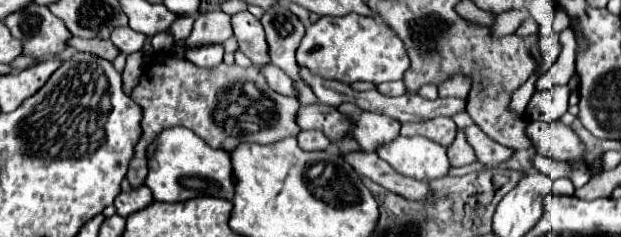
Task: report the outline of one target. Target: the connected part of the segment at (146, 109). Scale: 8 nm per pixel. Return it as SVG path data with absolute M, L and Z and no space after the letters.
M160 53L154 57L154 61L148 63L144 69L138 87L132 91L132 99L142 107L142 135L134 147L134 157L130 159L128 165L128 175L126 179L130 181L132 187L144 185L146 179L146 147L154 141L154 137L160 133L160 129L170 129L170 127L186 127L192 129L198 137L202 137L210 147L214 149L224 149L230 151L240 143L274 143L280 141L282 137L296 137L298 125L294 121L296 111L300 109L300 103L296 97L286 97L280 93L274 93L266 77L256 65L250 67L238 67L238 65L218 65L214 69L202 69L196 67L188 59L178 59L172 53Z

